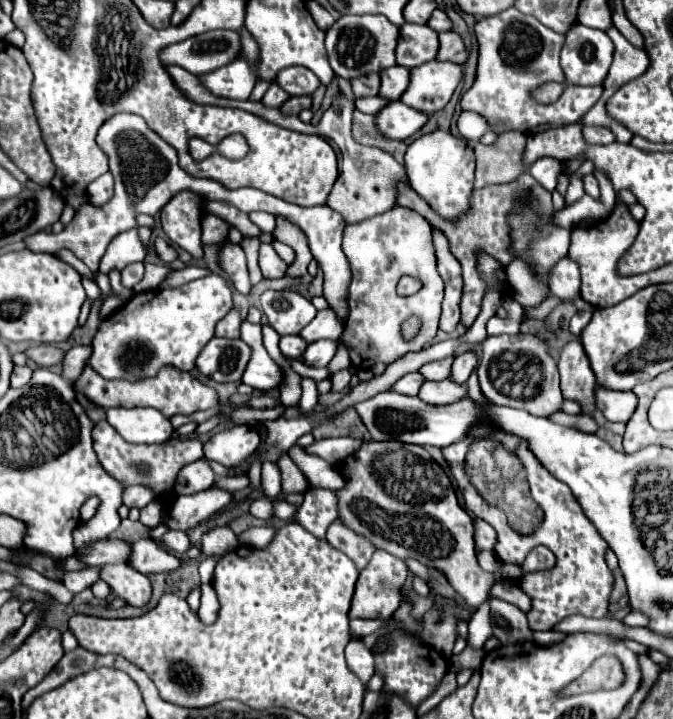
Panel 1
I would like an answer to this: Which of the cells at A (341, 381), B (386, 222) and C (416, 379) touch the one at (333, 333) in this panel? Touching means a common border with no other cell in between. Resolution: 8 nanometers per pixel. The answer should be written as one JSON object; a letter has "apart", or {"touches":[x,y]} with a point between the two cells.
{"A":"apart","B":{"touches":[343,331]},"C":"apart"}

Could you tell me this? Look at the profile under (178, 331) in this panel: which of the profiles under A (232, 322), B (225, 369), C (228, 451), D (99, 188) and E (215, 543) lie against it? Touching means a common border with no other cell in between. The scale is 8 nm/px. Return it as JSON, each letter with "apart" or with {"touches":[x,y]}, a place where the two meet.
{"A":{"touches":[219,320]},"B":{"touches":[203,348]},"C":"apart","D":"apart","E":"apart"}

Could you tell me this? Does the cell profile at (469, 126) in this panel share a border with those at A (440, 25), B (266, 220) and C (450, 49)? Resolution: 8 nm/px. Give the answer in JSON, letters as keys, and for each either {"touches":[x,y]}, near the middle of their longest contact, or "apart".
{"A":"apart","B":"apart","C":"apart"}

